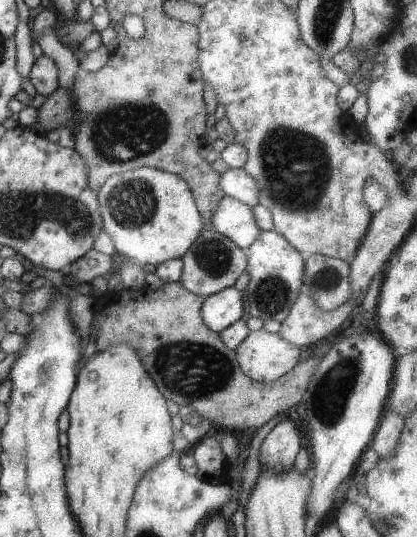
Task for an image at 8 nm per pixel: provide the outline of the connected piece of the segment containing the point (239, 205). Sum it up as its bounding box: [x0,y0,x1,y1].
[206,196,261,249]

